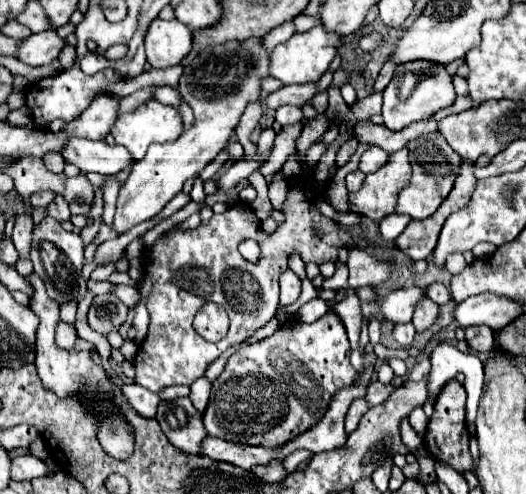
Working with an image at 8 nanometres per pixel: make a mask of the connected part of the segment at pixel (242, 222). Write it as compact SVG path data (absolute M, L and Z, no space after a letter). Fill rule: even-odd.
M303 174L303 176L293 176L287 178L289 184L289 192L283 204L283 214L285 214L285 222L277 226L275 232L267 234L261 228L259 218L253 214L251 206L229 206L223 214L215 214L211 218L211 222L207 226L197 226L195 230L187 230L187 232L169 232L163 234L153 246L149 246L147 252L147 266L145 272L153 278L153 290L149 294L147 300L147 310L151 316L149 322L149 334L147 338L141 342L139 352L135 356L135 382L149 388L151 392L159 392L165 386L175 386L175 384L193 384L197 378L201 378L207 370L207 364L211 364L221 352L225 352L227 348L231 348L233 344L243 342L245 338L249 338L257 328L265 326L277 310L277 302L279 302L279 276L287 270L287 260L291 254L299 254L301 260L305 264L313 262L313 264L323 264L323 262L337 262L339 256L339 248L355 248L357 240L353 238L353 234L345 228L341 228L337 222L321 222L325 220L325 216L317 210L317 206L307 206L307 192L313 190L311 194L315 196L317 192L325 190L329 184L327 182L319 182L315 176L311 174ZM313 228L323 230L323 238L315 238ZM243 240L255 240L261 246L261 254L257 262L245 262L245 258L239 254L239 244ZM205 302L217 302L221 304L231 320L231 328L221 342L210 343L205 342L201 336L197 336L195 328L193 328L193 316L195 312L205 304Z

